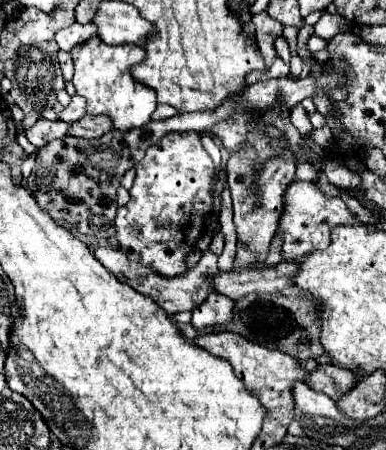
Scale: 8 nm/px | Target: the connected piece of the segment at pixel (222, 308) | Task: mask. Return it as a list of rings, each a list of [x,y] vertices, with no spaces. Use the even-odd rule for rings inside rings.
[[[221,293],[209,295],[207,301],[193,311],[191,323],[195,329],[203,329],[209,325],[227,325],[229,319],[233,317],[233,305],[235,305],[233,299]]]

